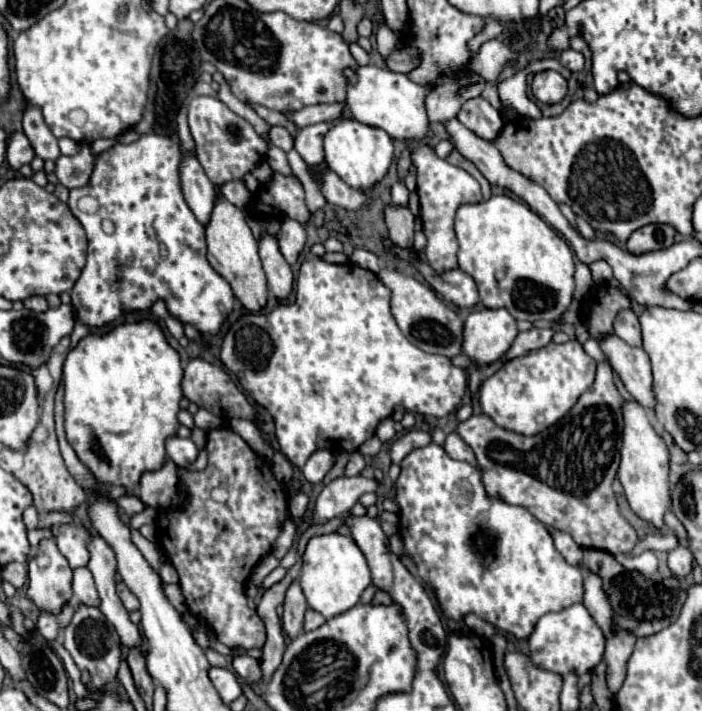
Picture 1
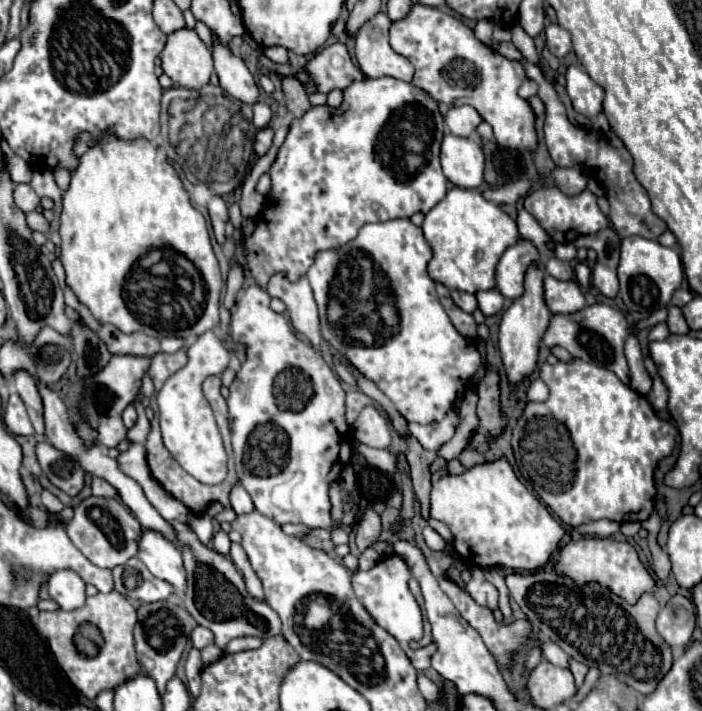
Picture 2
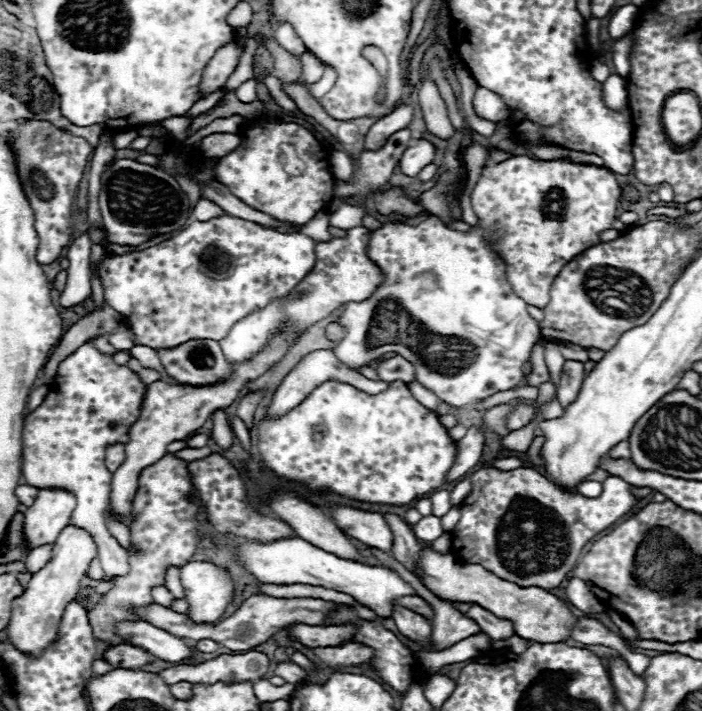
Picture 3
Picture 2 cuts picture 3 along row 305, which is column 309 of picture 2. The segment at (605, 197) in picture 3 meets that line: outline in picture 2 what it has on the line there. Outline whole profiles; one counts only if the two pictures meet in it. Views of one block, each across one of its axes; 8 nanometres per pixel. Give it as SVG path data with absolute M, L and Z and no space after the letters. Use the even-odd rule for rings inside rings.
M312 528L308 534L304 534L304 536L300 536L300 540L304 542L304 544L308 544L308 546L312 546L312 548L316 548L316 550L322 550L322 552L334 552L334 542L332 542L332 532L328 530L328 528L324 528L324 530L316 530L316 528Z

